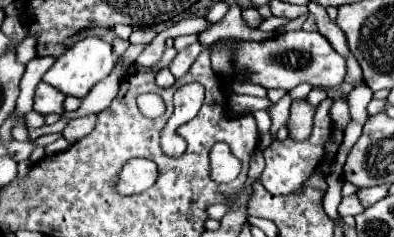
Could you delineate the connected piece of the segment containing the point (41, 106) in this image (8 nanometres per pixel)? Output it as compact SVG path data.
M41 82L37 86L37 92L35 92L33 110L39 112L39 114L51 114L51 112L61 114L63 112L63 100L65 100L65 96L59 90L55 90L49 84Z

